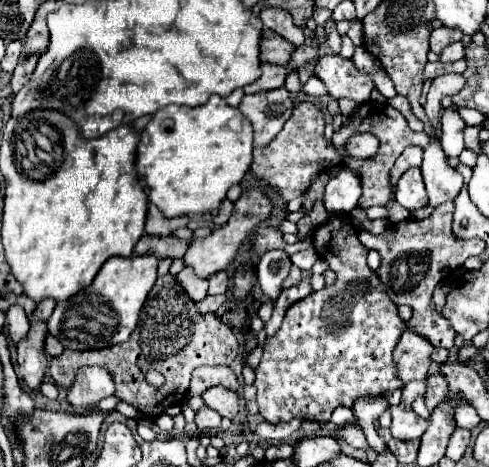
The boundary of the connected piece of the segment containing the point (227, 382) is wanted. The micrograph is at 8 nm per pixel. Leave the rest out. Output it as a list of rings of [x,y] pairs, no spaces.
[[[200,366],[192,372],[192,382],[188,388],[188,396],[198,396],[204,390],[208,390],[210,386],[222,384],[228,390],[238,390],[240,382],[236,378],[236,374],[232,372],[232,368],[226,366]]]

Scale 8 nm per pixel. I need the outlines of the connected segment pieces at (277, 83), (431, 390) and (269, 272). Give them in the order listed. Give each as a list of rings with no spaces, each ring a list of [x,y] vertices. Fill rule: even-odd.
[[[262,64],[262,76],[244,86],[246,94],[256,94],[256,92],[266,92],[266,90],[274,90],[284,86],[286,80],[286,68],[284,66],[274,66],[274,64]]]
[[[430,374],[426,378],[426,394],[424,394],[424,402],[428,410],[434,410],[446,396],[446,382],[442,380],[442,374]]]
[[[270,250],[262,256],[258,264],[258,282],[262,292],[270,298],[276,300],[282,292],[282,282],[290,272],[290,256],[282,250]]]

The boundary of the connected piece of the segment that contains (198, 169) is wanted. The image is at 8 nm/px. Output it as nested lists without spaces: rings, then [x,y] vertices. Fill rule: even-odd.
[[[216,94],[196,108],[172,104],[158,110],[142,132],[136,156],[140,184],[144,186],[148,200],[156,204],[166,218],[202,214],[220,208],[228,188],[242,182],[250,164],[250,120]],[[168,119],[173,123],[170,130],[162,126]]]

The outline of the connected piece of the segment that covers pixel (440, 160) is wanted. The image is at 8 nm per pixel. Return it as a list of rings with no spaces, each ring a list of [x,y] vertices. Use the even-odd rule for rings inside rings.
[[[438,138],[430,140],[428,148],[424,150],[422,176],[426,182],[430,206],[440,206],[442,202],[454,200],[460,194],[462,176],[448,164]]]

